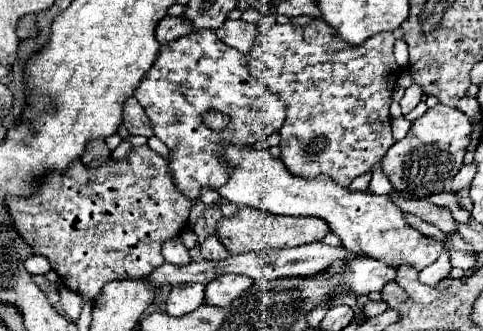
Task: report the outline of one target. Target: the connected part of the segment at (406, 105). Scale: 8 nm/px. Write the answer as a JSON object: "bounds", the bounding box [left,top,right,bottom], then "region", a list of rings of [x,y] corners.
{"bounds":[400,82,422,114],"region":[[[414,82],[414,84],[410,84],[410,86],[406,88],[406,94],[404,94],[404,98],[400,100],[402,114],[408,114],[412,108],[416,108],[416,104],[420,102],[420,98],[422,98],[422,90],[418,88],[418,84],[416,84],[416,82]]]}

